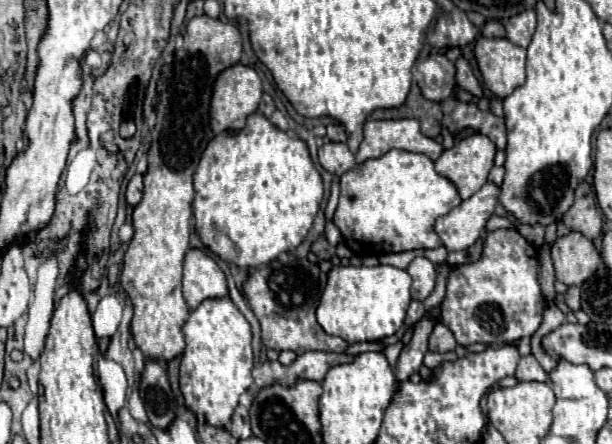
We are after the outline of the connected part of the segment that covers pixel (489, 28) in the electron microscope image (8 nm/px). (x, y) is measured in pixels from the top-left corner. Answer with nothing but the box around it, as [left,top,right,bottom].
[482,20,506,38]

